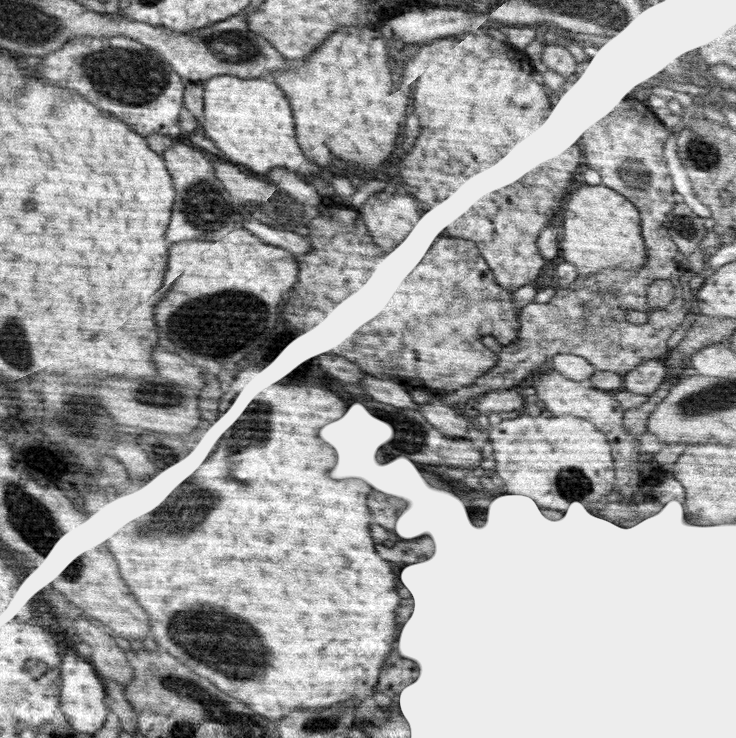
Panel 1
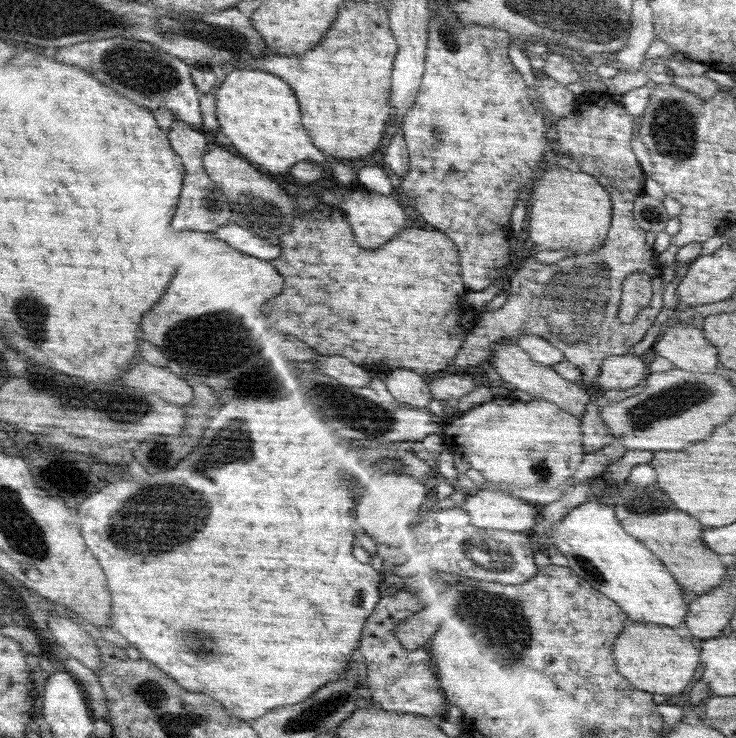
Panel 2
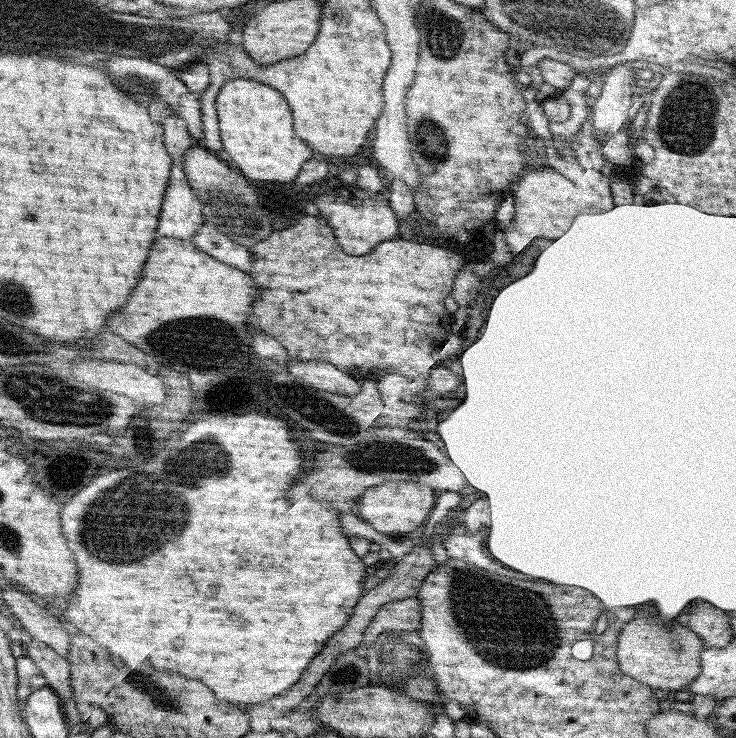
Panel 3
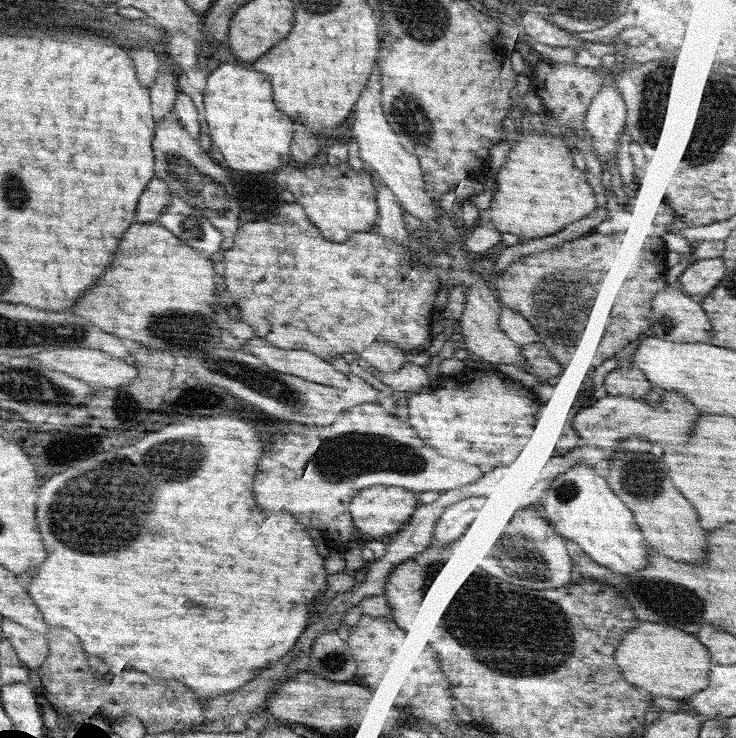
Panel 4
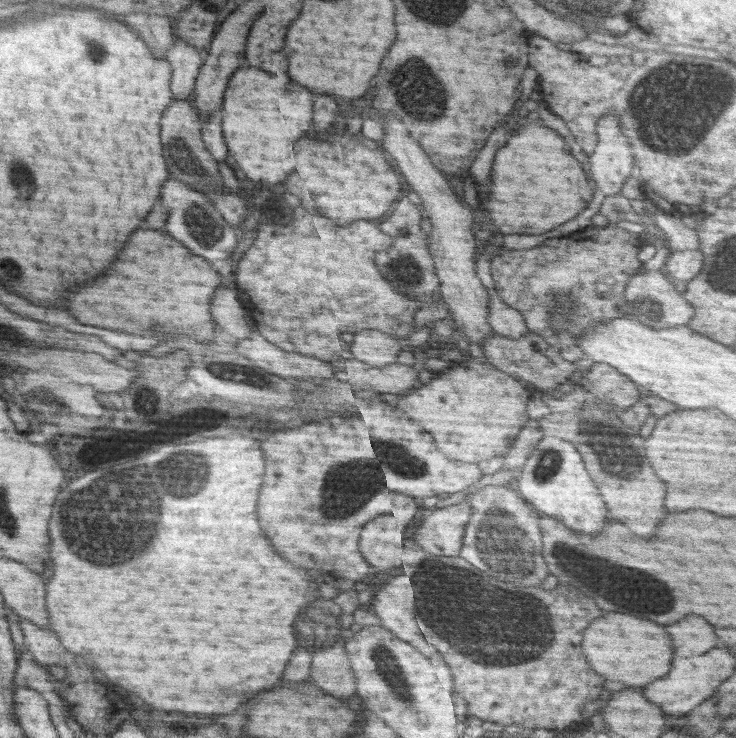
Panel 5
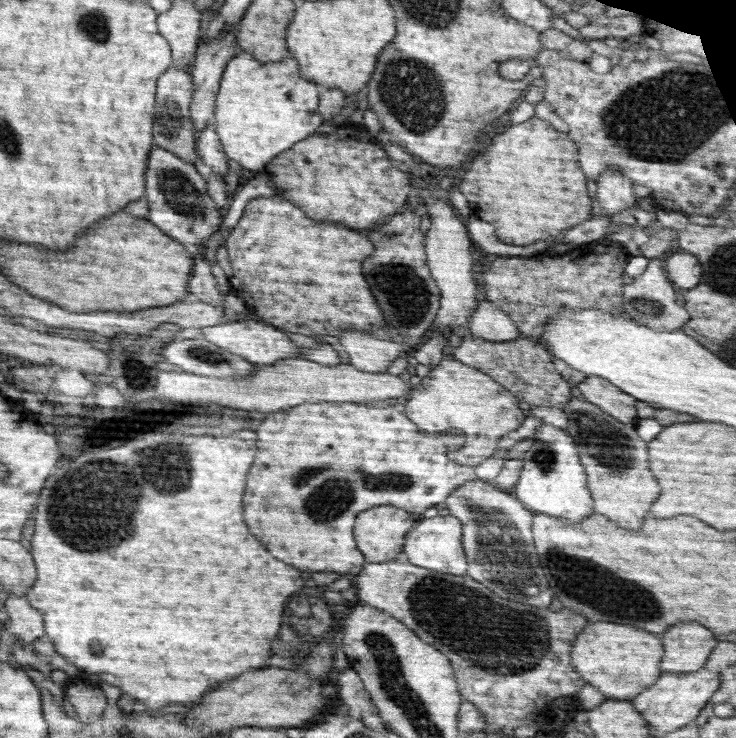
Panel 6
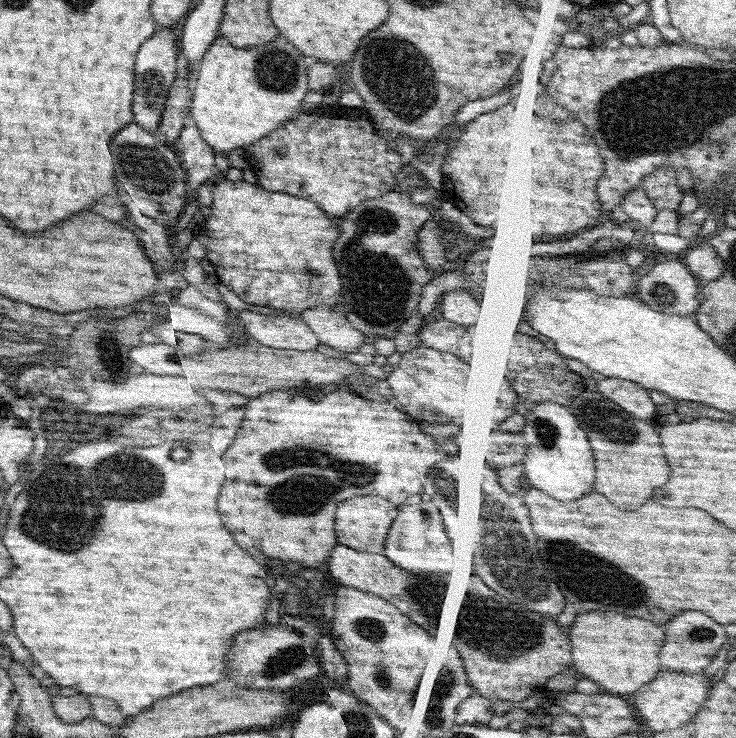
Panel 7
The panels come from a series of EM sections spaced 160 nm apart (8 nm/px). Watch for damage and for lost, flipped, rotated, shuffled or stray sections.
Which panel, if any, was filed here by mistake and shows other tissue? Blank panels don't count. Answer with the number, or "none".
none

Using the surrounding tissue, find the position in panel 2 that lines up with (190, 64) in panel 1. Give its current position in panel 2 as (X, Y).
(201, 59)

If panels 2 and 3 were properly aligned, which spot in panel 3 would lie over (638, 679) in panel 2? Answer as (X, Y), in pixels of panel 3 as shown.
(651, 676)

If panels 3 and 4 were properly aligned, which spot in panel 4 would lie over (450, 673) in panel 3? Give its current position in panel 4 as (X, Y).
(455, 678)

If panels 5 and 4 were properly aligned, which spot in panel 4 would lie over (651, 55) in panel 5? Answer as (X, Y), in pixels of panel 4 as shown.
(644, 52)

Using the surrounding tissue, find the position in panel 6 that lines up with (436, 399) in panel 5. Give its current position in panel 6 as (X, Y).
(439, 410)

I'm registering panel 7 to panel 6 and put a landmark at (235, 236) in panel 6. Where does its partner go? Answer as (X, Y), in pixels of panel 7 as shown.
(218, 224)

